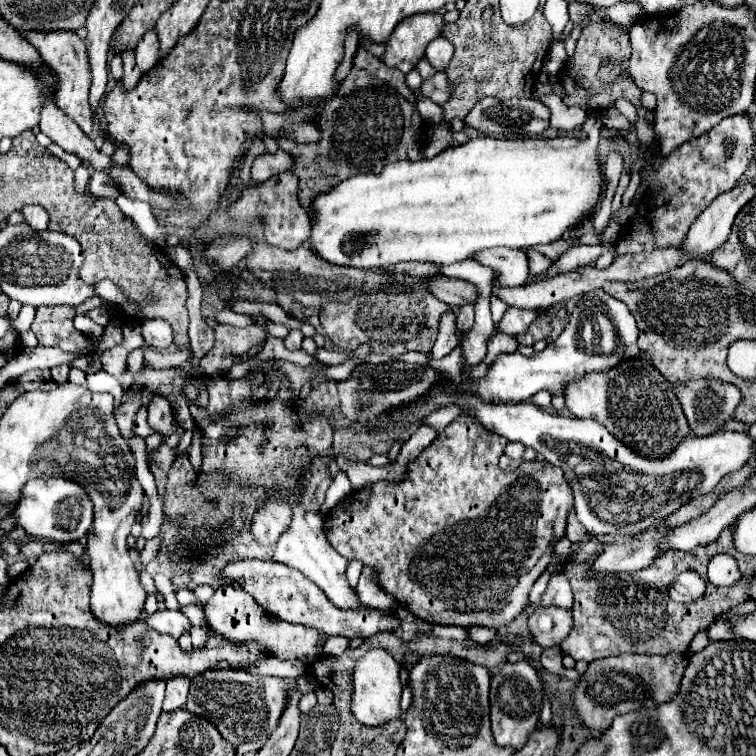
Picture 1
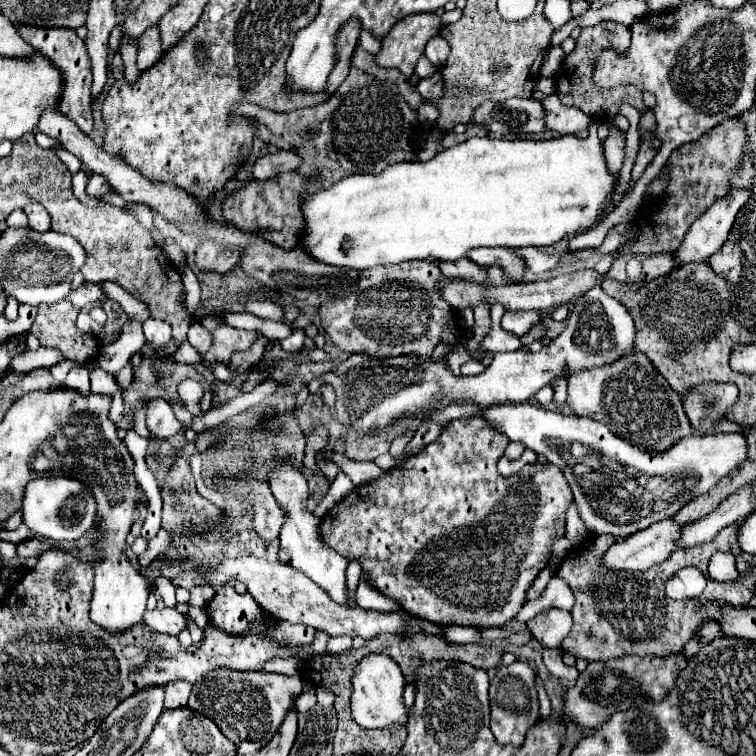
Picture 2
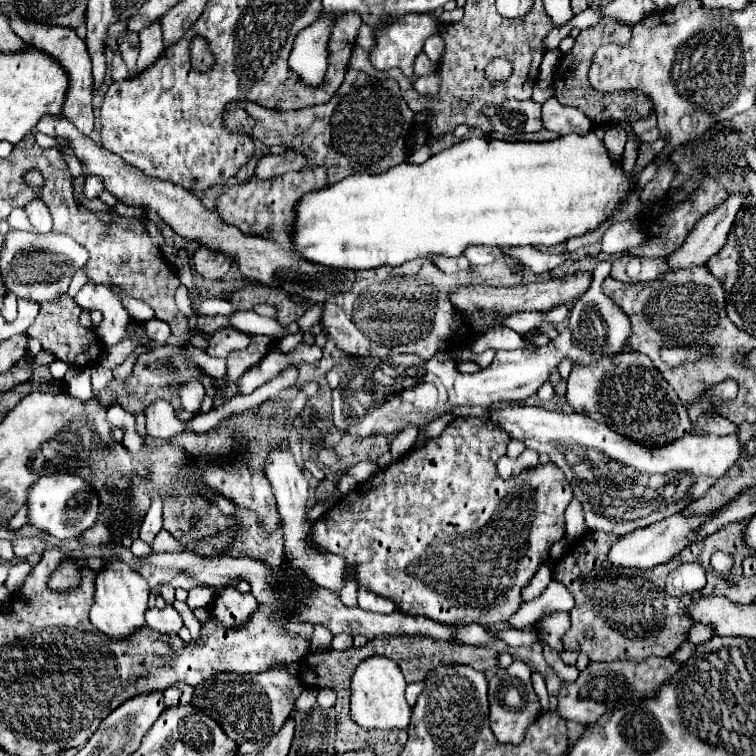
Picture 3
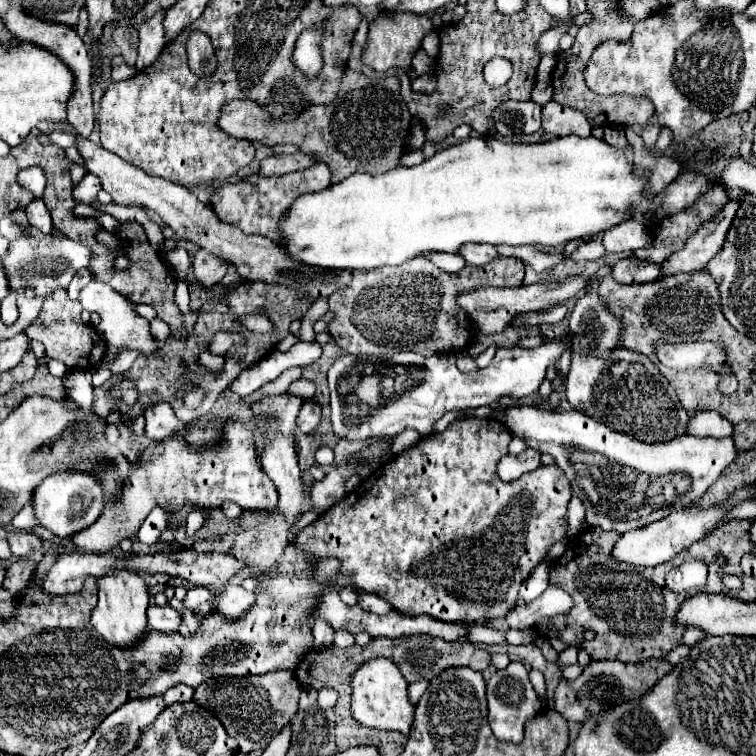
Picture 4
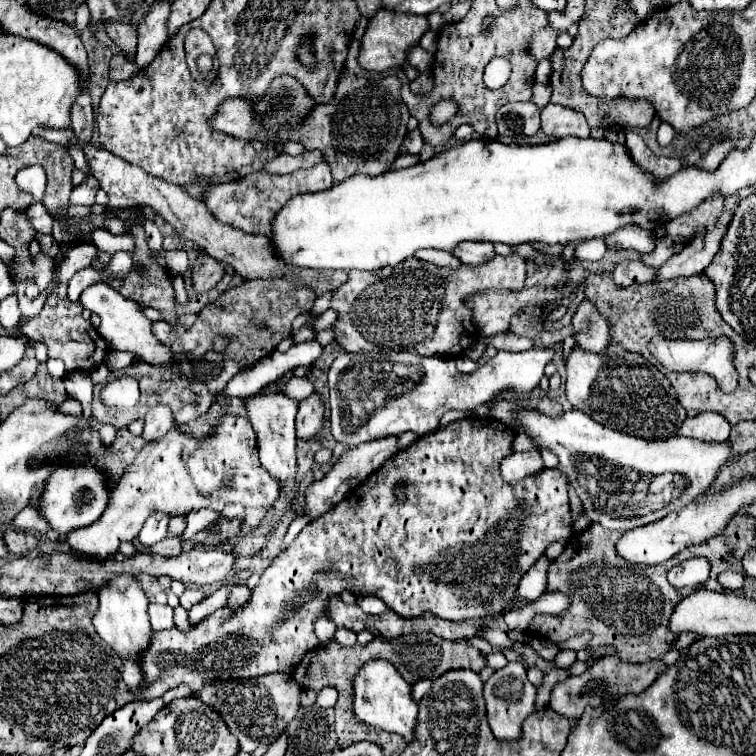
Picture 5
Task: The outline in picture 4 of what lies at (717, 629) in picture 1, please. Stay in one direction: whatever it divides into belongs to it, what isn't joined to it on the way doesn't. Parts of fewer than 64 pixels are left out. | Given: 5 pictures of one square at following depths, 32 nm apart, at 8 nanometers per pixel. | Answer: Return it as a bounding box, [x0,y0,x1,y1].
[682,628,706,646]

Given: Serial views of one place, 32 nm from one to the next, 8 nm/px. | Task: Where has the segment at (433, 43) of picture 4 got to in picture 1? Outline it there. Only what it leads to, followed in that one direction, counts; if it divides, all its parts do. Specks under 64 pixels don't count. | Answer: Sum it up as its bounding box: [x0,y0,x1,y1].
[426,40,452,70]

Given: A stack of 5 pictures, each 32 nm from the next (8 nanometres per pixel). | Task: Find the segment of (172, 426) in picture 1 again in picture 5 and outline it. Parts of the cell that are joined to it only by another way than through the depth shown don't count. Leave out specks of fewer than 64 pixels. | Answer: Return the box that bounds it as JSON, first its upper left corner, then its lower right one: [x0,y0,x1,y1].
[142,404,176,442]

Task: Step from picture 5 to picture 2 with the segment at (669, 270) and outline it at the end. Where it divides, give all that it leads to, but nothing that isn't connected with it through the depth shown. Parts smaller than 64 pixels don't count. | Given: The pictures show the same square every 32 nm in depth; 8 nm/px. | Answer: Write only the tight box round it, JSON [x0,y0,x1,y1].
[674,190,750,266]

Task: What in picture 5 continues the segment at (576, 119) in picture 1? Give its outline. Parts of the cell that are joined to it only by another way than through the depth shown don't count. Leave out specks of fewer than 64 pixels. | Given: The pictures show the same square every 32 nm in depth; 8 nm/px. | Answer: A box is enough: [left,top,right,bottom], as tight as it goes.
[542,104,590,140]

